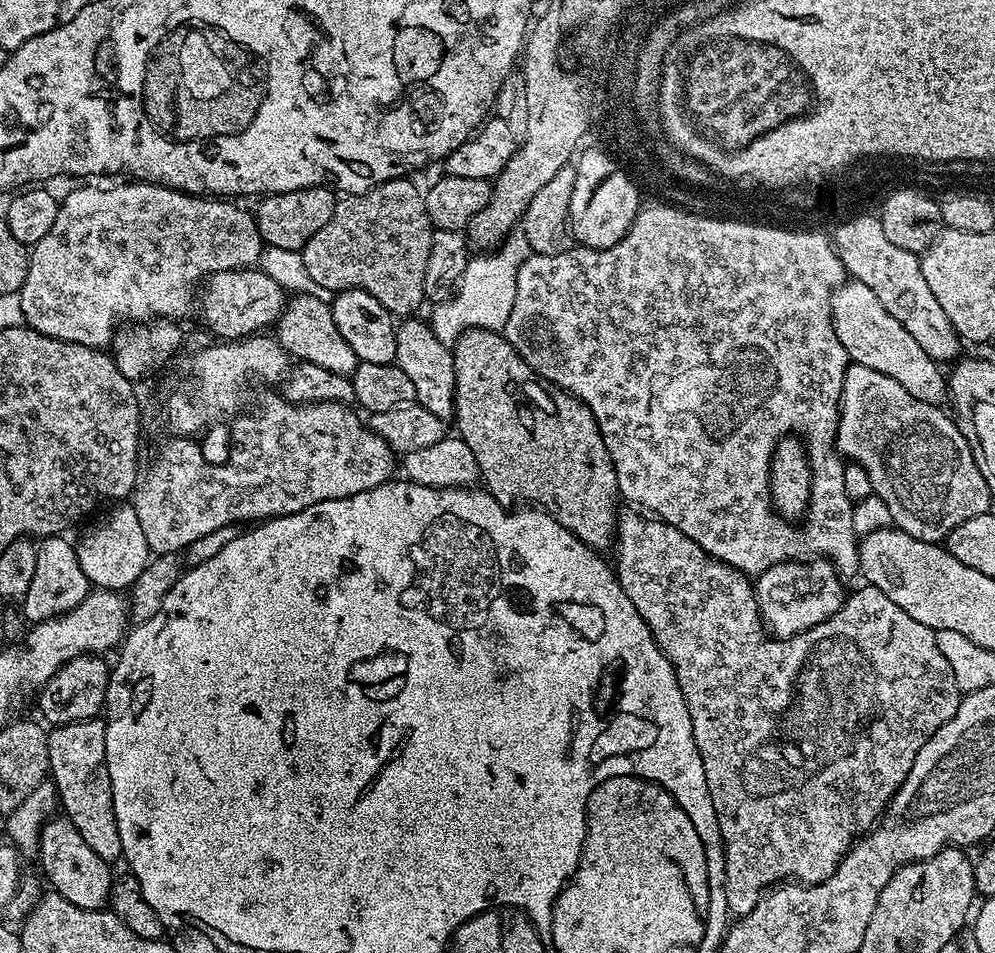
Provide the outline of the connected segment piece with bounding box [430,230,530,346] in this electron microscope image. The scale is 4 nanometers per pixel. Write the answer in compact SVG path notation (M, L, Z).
M513 230L495 250L476 255L469 259L454 295L449 300L431 305L430 323L434 334L449 346L455 345L458 337L471 328L485 328L491 332L500 332L504 329L510 318L510 310L514 310L518 270L522 262L528 260L530 249L523 231Z

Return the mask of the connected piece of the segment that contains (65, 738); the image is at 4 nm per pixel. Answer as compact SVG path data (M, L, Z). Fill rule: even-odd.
M103 719L79 720L55 725L48 732L49 760L47 771L56 786L63 815L74 822L74 830L98 854L109 862L123 857L122 838L118 835L118 818L114 818L114 790L106 766L106 726Z

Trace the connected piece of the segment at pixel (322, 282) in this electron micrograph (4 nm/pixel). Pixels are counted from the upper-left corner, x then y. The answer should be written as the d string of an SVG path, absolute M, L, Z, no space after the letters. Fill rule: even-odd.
M401 178L382 182L365 192L344 194L337 199L330 222L310 238L304 247L306 271L318 286L326 286L332 293L345 292L348 288L361 288L374 294L393 317L404 318L420 303L425 303L426 261L430 259L430 238L434 231L432 220L424 205L424 192L411 184L411 179Z

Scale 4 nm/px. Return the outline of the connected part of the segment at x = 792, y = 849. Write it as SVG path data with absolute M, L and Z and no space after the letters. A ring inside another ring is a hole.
M636 510L628 511L632 512L621 511L616 522L616 539L614 541L616 560L614 559L614 571L618 582L622 586L622 590L626 594L626 598L630 598L630 602L634 602L634 610L638 610L638 614L642 614L646 626L650 626L654 642L658 642L662 654L666 654L666 658L672 664L674 674L678 678L678 686L682 690L682 698L686 698L686 710L690 710L690 726L694 730L694 742L698 746L698 754L702 754L702 770L706 770L706 786L710 786L710 798L714 798L714 810L718 814L718 826L724 839L726 906L733 917L739 918L750 914L750 910L754 910L754 906L760 901L761 896L769 888L779 885L781 882L820 884L826 878L830 878L830 874L834 874L834 870L840 865L840 861L848 853L849 848L865 832L871 832L874 825L883 816L884 809L891 802L893 794L902 786L906 774L910 774L910 766L914 766L914 758L918 754L918 750L922 750L922 746L926 746L928 739L946 722L950 722L950 718L954 718L954 714L958 710L962 699L962 693L958 682L954 682L954 670L950 670L950 662L946 662L946 657L943 656L942 650L938 650L936 633L932 629L922 626L922 622L917 622L915 618L910 618L910 614L906 614L906 610L902 610L902 606L897 606L894 602L890 602L890 598L886 598L886 594L882 594L882 590L878 590L873 584L865 583L863 585L864 588L858 589L853 596L851 593L845 599L844 607L839 608L830 618L826 618L826 622L818 622L818 626L814 626L805 632L799 632L789 640L778 640L769 635L764 627L763 620L760 619L760 607L756 601L756 590L753 581L749 577L745 576L743 572L740 572L736 568L724 564L721 560L716 560L714 557L706 555L690 538L686 538L686 534L682 534L680 530L674 526L670 526L665 520L649 518L647 515L641 514Z

